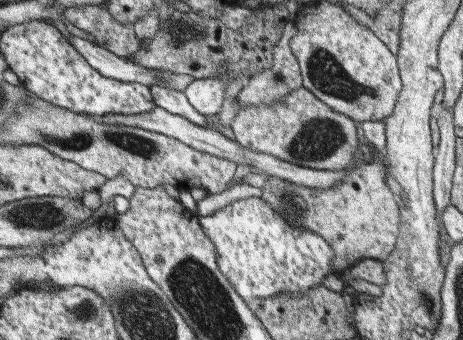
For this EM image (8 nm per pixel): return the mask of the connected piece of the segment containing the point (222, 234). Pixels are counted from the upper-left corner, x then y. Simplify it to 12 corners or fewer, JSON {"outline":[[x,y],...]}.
{"outline":[[262,197],[200,222],[249,300],[322,285],[334,251]]}

